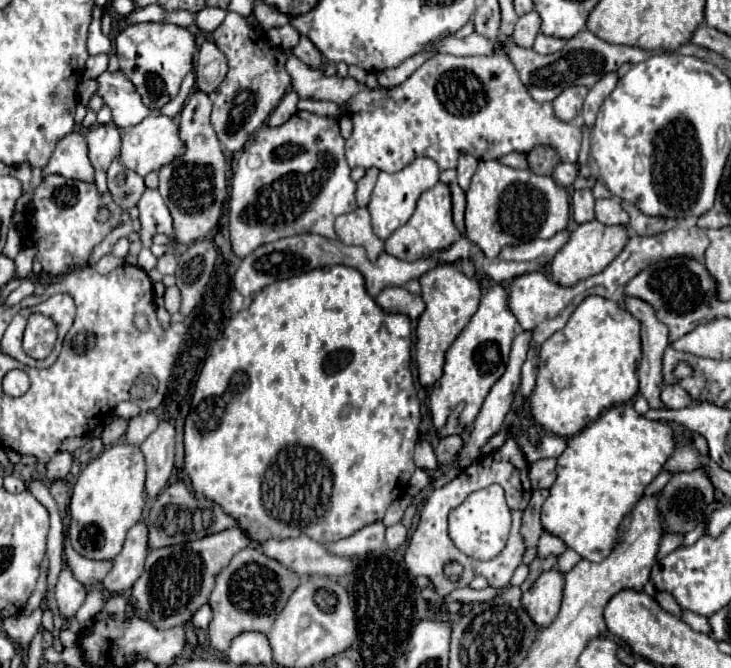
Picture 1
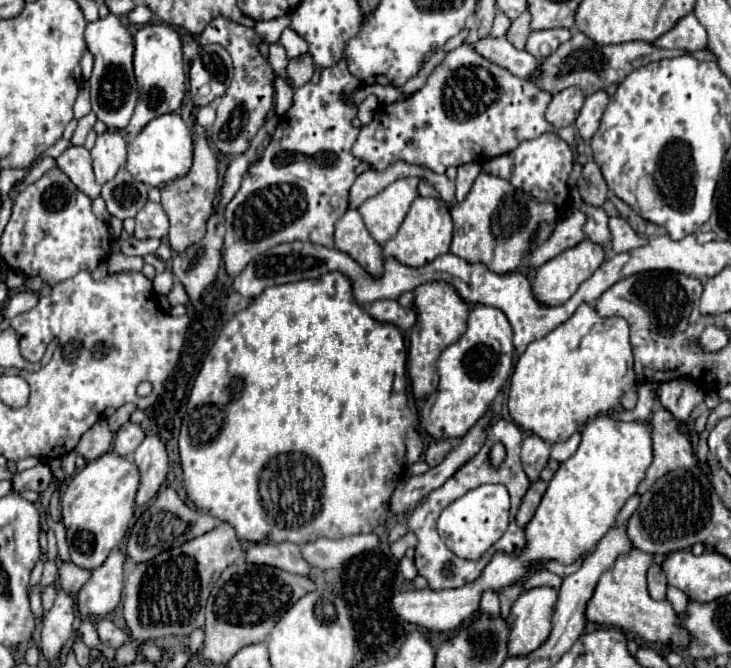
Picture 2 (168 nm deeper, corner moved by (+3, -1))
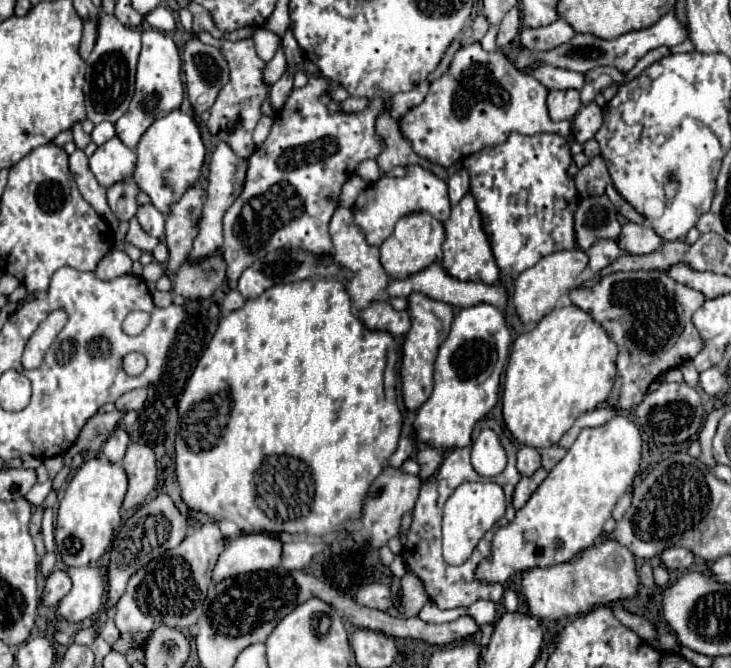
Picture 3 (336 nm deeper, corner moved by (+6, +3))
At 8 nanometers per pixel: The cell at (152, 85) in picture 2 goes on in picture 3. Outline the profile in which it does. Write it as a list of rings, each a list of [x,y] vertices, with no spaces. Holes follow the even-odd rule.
[[[146,30],[142,32],[142,52],[138,58],[138,72],[136,72],[136,92],[130,102],[128,112],[114,124],[116,136],[128,146],[136,148],[142,134],[148,130],[148,126],[168,112],[180,108],[184,100],[184,84],[182,84],[182,62],[178,60],[180,52],[172,38],[160,30]]]

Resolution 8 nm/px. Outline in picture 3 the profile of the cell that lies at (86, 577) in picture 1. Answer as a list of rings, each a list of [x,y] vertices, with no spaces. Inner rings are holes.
[[[54,570],[46,578],[46,586],[42,592],[42,606],[56,606],[72,588],[70,576],[64,570]]]

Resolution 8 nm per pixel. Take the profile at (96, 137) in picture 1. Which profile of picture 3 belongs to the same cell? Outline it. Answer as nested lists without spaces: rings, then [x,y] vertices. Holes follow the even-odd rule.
[[[118,136],[98,146],[94,156],[90,158],[90,168],[102,188],[110,188],[118,182],[130,180],[136,168],[136,152],[122,144]]]

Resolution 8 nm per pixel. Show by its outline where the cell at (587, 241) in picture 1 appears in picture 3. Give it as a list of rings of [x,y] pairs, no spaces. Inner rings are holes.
[[[562,250],[562,252],[554,252],[550,256],[544,256],[536,266],[524,270],[516,282],[514,282],[514,290],[510,296],[510,304],[514,306],[514,312],[518,314],[522,324],[536,324],[538,320],[542,320],[542,316],[546,316],[548,312],[554,310],[556,302],[560,300],[560,296],[568,294],[570,288],[576,286],[576,276],[588,266],[588,256],[582,250]]]

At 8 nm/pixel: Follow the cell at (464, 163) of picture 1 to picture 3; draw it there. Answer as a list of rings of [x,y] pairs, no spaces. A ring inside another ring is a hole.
[[[462,168],[458,170],[454,176],[450,176],[448,180],[448,192],[450,192],[450,204],[458,204],[462,200],[464,194],[468,194],[470,190],[470,178],[468,178],[468,172]]]

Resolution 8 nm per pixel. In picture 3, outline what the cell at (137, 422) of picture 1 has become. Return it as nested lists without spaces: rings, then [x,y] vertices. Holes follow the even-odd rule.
[[[118,426],[110,436],[108,436],[108,440],[102,444],[102,456],[106,456],[110,462],[114,462],[114,464],[118,464],[120,460],[122,460],[122,456],[124,456],[124,452],[126,452],[126,448],[128,448],[128,442],[130,442],[130,438],[128,438],[128,434],[126,434],[126,430],[122,428],[122,426]]]

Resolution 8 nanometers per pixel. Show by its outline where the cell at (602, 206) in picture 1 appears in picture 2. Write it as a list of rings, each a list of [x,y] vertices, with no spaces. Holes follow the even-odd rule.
[[[611,216],[609,218],[609,230],[611,230],[611,244],[613,244],[615,254],[633,250],[641,244],[647,244],[647,238],[637,236],[633,232],[633,228],[621,216]]]

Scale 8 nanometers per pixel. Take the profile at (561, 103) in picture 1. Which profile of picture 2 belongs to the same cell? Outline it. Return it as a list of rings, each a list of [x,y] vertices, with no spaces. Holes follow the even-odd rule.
[[[565,88],[557,96],[553,96],[553,100],[547,108],[547,120],[555,128],[571,126],[577,118],[577,112],[579,112],[583,100],[585,100],[585,94],[581,92],[581,88]]]

